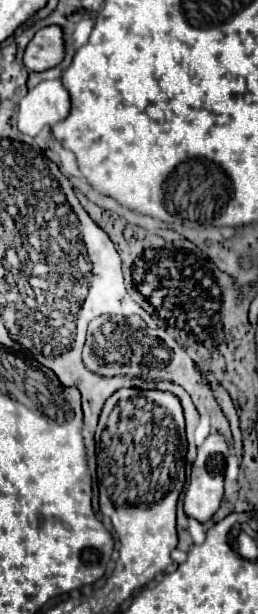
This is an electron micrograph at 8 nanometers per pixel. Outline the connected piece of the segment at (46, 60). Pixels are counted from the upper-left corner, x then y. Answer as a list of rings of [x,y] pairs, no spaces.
[[[47,26],[39,30],[25,48],[23,62],[31,72],[41,72],[57,66],[65,56],[63,30],[59,26]]]

